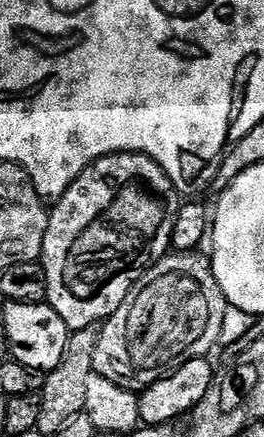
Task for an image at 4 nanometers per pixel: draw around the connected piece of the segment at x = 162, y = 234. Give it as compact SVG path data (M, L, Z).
M115 152L109 156L98 158L90 167L82 170L80 177L66 190L66 194L62 194L60 200L55 201L54 207L51 209L42 257L42 263L46 270L46 286L48 287L46 303L54 310L58 310L58 318L62 318L62 322L66 322L66 326L70 330L90 328L107 320L109 316L114 314L114 310L118 310L118 306L122 306L122 302L126 302L126 294L130 294L134 282L138 282L138 278L142 278L145 270L154 267L163 256L169 255L174 234L174 218L178 218L181 203L181 193L176 191L174 182L170 182L166 170L162 170L162 166L158 166L158 162L154 162L140 152Z

